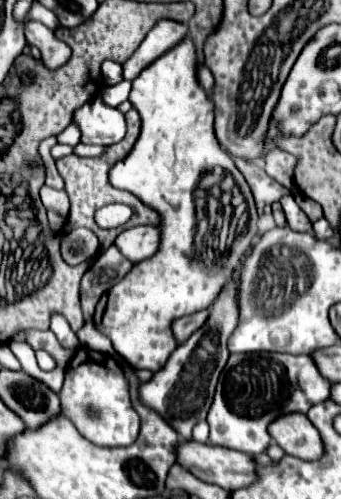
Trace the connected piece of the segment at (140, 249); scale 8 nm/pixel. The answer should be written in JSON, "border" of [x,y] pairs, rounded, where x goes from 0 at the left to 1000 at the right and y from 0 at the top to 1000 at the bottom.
{"border":[[[393,455],[393,459],[370,459],[334,483],[346,503],[375,523],[387,523],[387,527],[446,515],[457,507],[463,487],[469,487],[463,455]]]}

